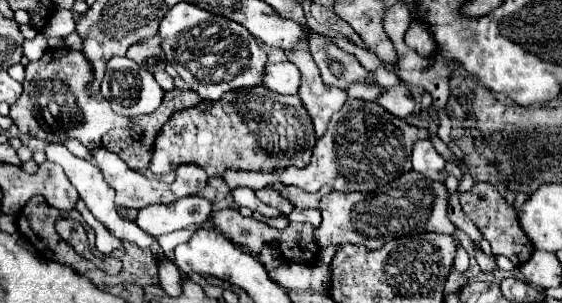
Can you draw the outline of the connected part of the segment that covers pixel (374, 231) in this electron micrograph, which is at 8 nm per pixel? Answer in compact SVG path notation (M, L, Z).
M409 171L397 181L373 193L339 193L331 191L321 199L319 207L323 221L315 231L319 247L355 243L367 249L381 249L387 241L415 233L445 233L451 235L455 225L447 217L447 191L443 183L429 181L421 173Z

